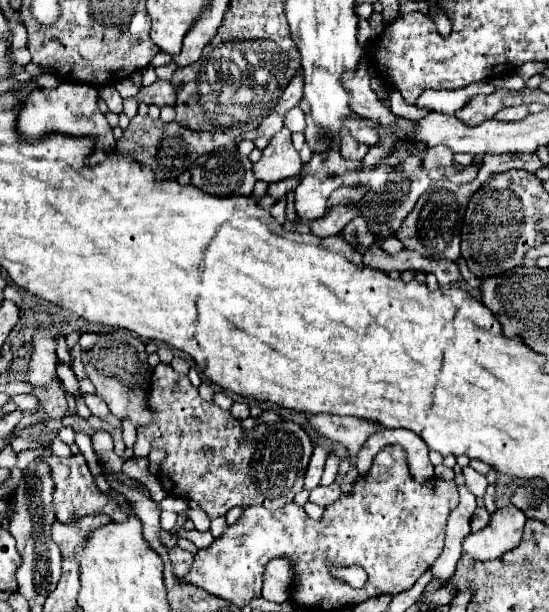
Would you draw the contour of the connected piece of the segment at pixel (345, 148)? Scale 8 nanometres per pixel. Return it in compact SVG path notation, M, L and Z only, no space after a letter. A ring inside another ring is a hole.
M342 127L341 136L340 153L342 153L342 157L345 159L362 160L368 152L369 146L362 146L361 149L355 149L355 145L353 145L353 138L347 131L346 127Z

